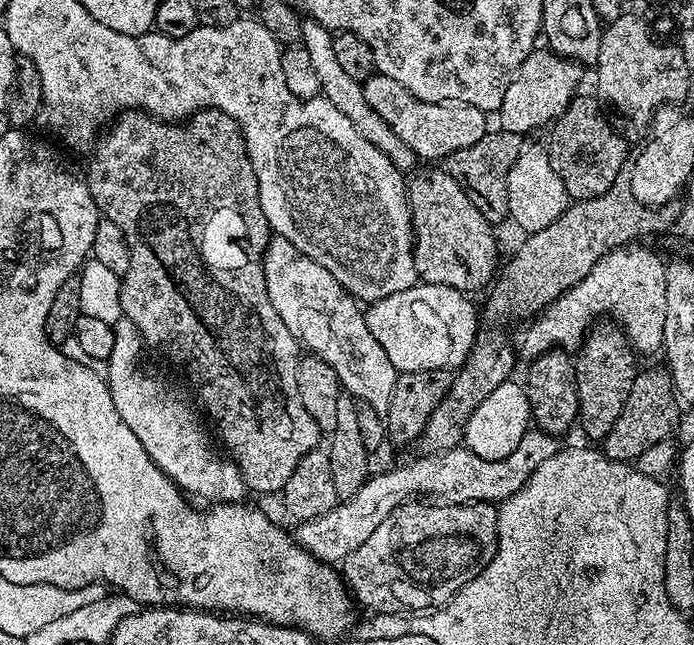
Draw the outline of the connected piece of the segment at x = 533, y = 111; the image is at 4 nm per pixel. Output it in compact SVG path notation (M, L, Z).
M533 50L516 67L514 75L506 83L506 94L498 113L500 124L508 132L532 132L535 128L551 125L566 110L572 97L577 95L581 65L566 60L551 50Z

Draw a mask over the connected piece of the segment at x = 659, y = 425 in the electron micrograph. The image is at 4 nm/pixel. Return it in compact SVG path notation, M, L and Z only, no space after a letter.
M648 368L637 371L636 381L630 386L630 394L626 394L626 402L618 420L602 441L602 452L609 460L634 462L642 450L650 450L658 442L669 439L676 424L677 397L672 390L672 373L660 368Z

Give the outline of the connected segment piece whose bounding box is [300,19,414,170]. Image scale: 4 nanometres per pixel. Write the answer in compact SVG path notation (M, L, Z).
M305 19L300 25L300 40L306 54L310 56L310 66L314 68L314 74L318 74L320 91L362 134L362 138L369 140L375 148L382 150L392 159L393 164L401 170L407 170L414 163L412 152L404 145L400 139L392 133L390 128L378 118L378 114L366 102L361 81L350 78L350 74L343 73L338 67L338 62L334 62L334 50L332 49L333 33L323 28L316 20Z

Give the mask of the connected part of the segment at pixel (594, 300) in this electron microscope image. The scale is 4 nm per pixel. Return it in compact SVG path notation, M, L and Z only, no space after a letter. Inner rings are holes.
M625 246L614 248L606 253L595 264L586 278L582 278L573 288L566 290L553 304L549 304L539 316L527 325L524 332L525 361L533 360L536 356L549 352L550 349L576 350L579 349L590 325L605 312L618 325L621 332L627 337L629 345L637 353L661 351L664 342L664 318L666 316L666 276L665 261L660 261L652 252L640 248L644 246Z

